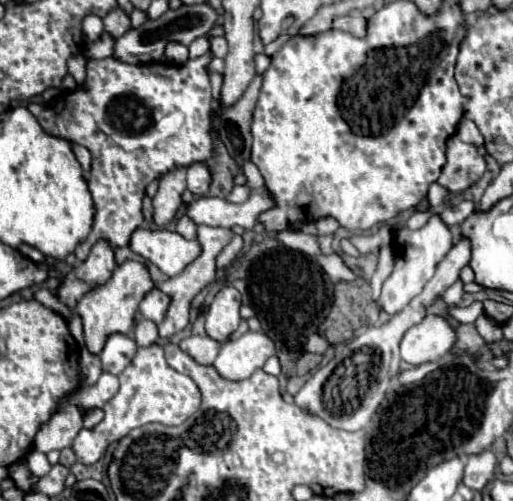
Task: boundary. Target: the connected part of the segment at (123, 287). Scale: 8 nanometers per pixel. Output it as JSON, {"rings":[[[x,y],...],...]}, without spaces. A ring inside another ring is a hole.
{"rings":[[[125,260],[123,264],[119,264],[113,270],[113,276],[103,286],[95,286],[79,300],[79,304],[73,308],[73,312],[77,312],[83,318],[85,344],[93,354],[99,354],[103,350],[109,334],[113,334],[113,332],[127,334],[135,326],[137,306],[139,306],[141,298],[145,296],[145,292],[149,292],[151,288],[153,288],[153,282],[151,282],[147,266],[137,260]]]}

